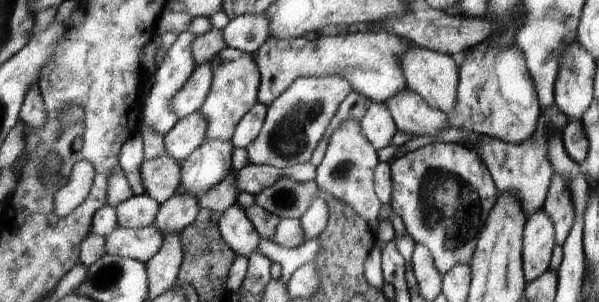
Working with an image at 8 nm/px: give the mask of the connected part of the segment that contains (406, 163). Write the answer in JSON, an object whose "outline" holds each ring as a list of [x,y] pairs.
{"outline":[[[433,142],[397,157],[390,164],[393,177],[391,208],[404,222],[407,234],[413,237],[416,244],[429,249],[434,265],[442,277],[456,265],[469,263],[500,194],[482,157],[460,144]]]}

